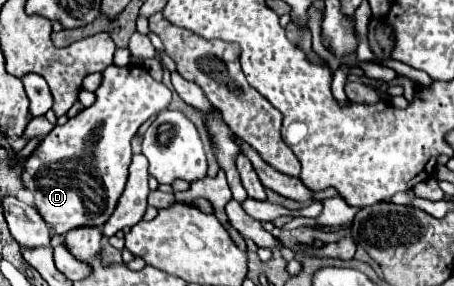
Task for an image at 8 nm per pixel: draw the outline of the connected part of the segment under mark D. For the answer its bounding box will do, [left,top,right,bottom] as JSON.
[23,64,171,236]

